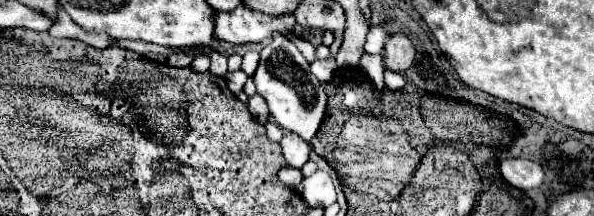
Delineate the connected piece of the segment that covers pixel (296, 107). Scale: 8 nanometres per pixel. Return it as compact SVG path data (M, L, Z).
M274 33L270 43L260 51L260 65L252 77L258 93L266 99L270 115L274 117L278 127L296 133L300 139L310 143L312 137L318 133L320 125L324 123L328 109L328 95L322 83L312 75L310 63L304 59L298 47L280 33Z

